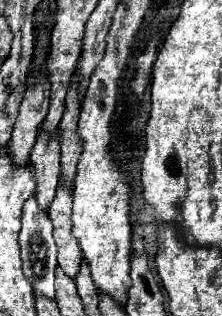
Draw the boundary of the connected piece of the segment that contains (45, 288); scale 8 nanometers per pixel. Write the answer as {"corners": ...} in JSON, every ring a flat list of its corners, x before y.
{"corners":[[30,195,22,207,22,229,20,229,20,249,22,249,22,269,36,291,54,299,54,269,56,269,56,243,52,237,52,221,48,213,40,213,36,197]]}

